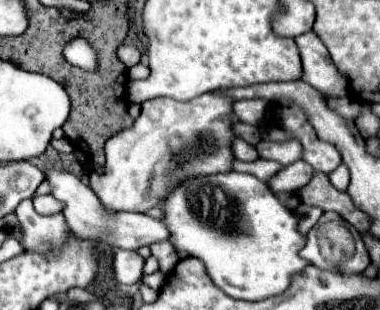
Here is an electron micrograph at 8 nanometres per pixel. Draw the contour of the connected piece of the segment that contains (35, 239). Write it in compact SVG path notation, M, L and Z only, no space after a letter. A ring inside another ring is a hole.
M24 199L18 205L16 215L22 225L22 235L24 235L22 245L26 251L46 253L50 247L64 243L68 225L62 215L54 215L54 217L38 215L32 207L32 199Z

